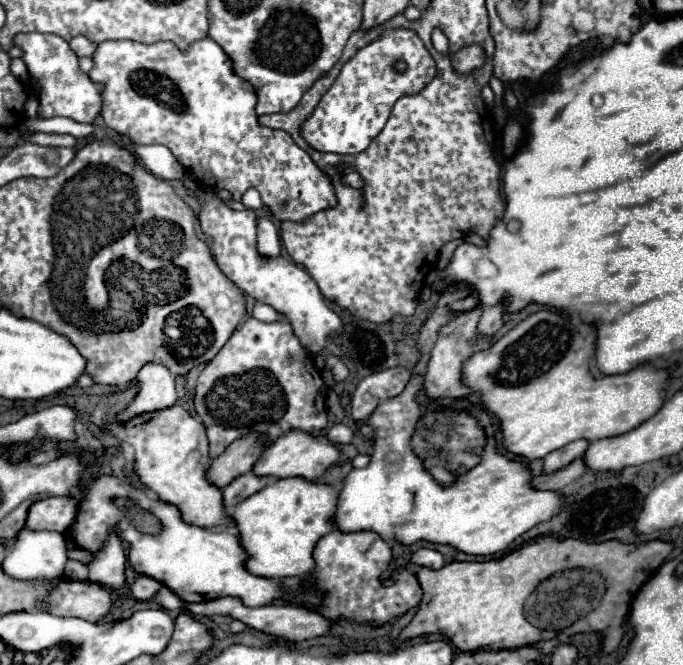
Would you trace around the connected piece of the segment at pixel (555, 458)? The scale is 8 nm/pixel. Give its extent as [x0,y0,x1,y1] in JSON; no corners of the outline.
[545,440,589,474]

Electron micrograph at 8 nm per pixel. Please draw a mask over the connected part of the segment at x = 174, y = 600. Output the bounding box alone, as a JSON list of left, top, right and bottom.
[159,586,183,610]

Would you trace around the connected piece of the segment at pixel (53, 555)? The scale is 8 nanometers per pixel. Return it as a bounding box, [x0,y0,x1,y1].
[3,528,67,578]

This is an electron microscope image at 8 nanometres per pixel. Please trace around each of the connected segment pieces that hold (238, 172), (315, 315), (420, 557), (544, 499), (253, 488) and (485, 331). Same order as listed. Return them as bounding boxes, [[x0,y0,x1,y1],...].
[[89,38,337,222],[185,176,343,356],[411,548,445,570],[333,282,565,556],[223,472,271,512],[479,302,505,336]]

